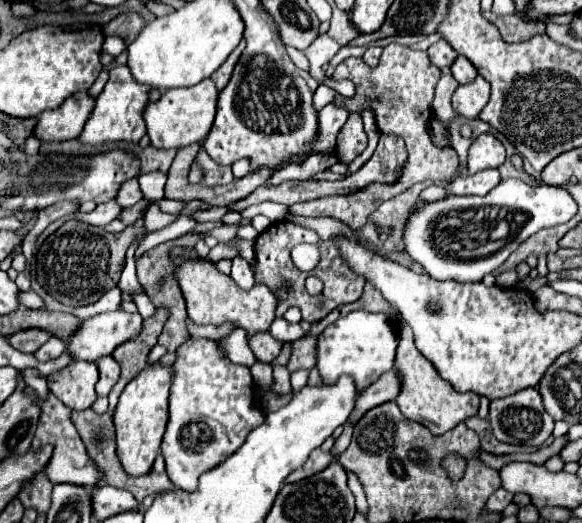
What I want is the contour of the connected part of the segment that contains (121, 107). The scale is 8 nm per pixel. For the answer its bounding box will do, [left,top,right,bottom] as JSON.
[79,66,151,144]

